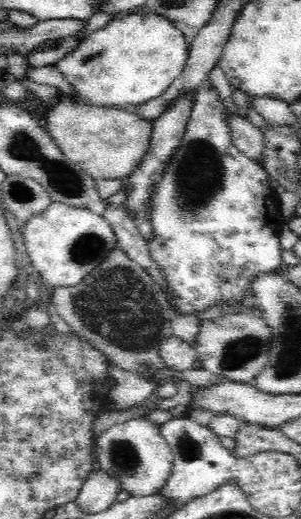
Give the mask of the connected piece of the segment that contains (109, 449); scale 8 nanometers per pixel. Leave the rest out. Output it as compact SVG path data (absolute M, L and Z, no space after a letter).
M145 417L133 418L103 431L96 438L96 443L96 460L101 470L111 473L113 479L119 480L119 492L127 490L129 496L151 496L163 490L172 471L174 454L161 435L159 425Z

